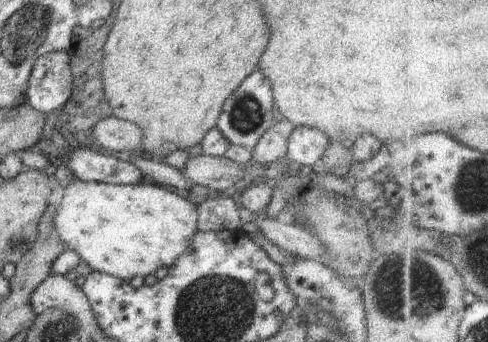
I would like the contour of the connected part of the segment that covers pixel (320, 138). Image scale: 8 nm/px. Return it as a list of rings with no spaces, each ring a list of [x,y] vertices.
[[[299,126],[288,139],[285,162],[297,168],[302,165],[319,166],[329,143],[328,137],[320,129]]]

